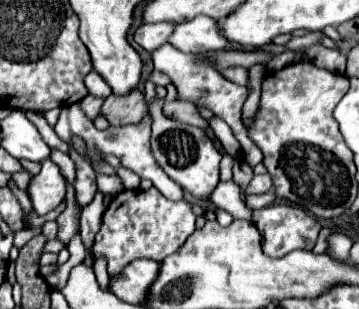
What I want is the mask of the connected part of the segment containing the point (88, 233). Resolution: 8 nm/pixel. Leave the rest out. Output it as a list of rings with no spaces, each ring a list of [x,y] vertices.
[[[96,191],[92,203],[88,207],[84,207],[82,209],[82,215],[80,215],[80,235],[82,235],[82,243],[86,247],[84,265],[88,265],[88,267],[92,267],[92,263],[94,263],[94,257],[92,257],[92,241],[96,237],[96,229],[100,227],[102,215],[104,215],[102,199],[104,199],[104,193],[102,191]]]

